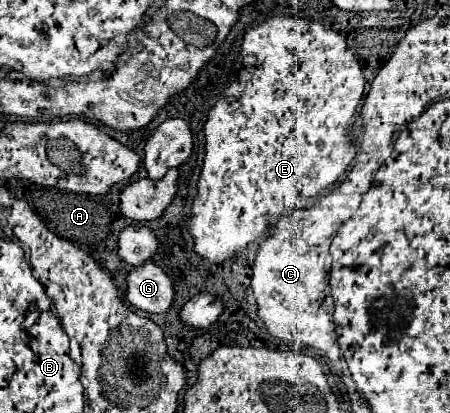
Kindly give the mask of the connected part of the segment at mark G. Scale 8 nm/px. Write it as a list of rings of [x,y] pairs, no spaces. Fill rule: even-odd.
[[[145,261],[127,273],[125,299],[145,313],[165,313],[173,303],[173,281],[153,261]]]

